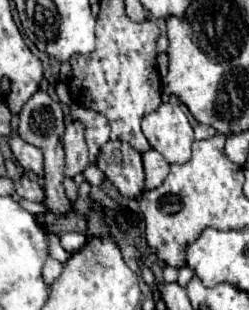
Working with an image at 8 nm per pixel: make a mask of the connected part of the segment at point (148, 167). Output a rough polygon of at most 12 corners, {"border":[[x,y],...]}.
{"border":[[154,149],[142,153],[146,189],[168,175],[168,161]]}

